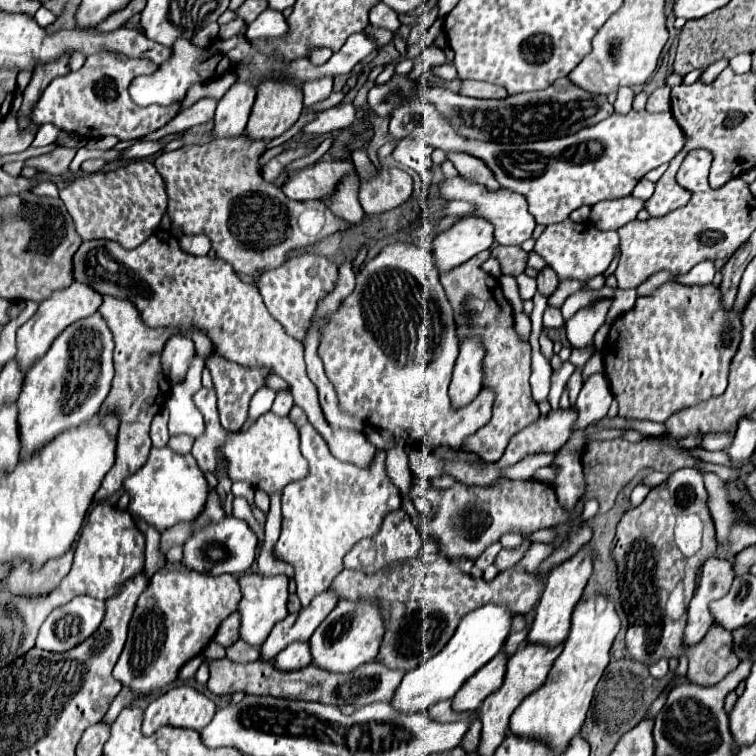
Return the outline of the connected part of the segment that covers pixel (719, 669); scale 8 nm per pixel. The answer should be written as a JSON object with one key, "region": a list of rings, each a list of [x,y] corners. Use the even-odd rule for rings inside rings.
{"region":[[[710,629],[708,635],[702,639],[702,643],[690,649],[688,659],[690,659],[688,681],[702,687],[716,685],[740,663],[740,659],[734,655],[734,649],[732,649],[732,635],[722,633],[722,629]],[[710,661],[716,663],[716,669],[714,673],[708,675],[706,665]]]}

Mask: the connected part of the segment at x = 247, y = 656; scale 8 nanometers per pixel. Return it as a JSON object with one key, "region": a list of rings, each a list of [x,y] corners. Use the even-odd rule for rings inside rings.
{"region":[[[238,641],[232,647],[228,647],[226,653],[232,661],[256,661],[260,658],[260,650],[244,641]]]}

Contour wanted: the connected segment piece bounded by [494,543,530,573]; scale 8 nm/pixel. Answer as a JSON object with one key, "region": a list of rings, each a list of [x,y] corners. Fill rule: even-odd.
{"region":[[[524,543],[524,545],[522,545],[520,549],[516,549],[516,551],[510,551],[510,549],[502,549],[502,551],[496,555],[496,559],[494,559],[494,567],[498,569],[498,573],[502,573],[502,571],[510,569],[512,565],[516,565],[516,563],[520,561],[522,553],[524,553],[528,547],[530,547],[530,543]]]}

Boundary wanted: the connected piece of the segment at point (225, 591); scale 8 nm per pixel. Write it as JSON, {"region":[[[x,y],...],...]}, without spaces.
{"region":[[[166,563],[150,579],[136,603],[128,641],[112,671],[114,679],[136,691],[136,695],[146,695],[174,683],[184,663],[200,655],[220,623],[238,611],[238,603],[240,587],[236,577],[206,577],[206,573],[182,569],[178,563]]]}

